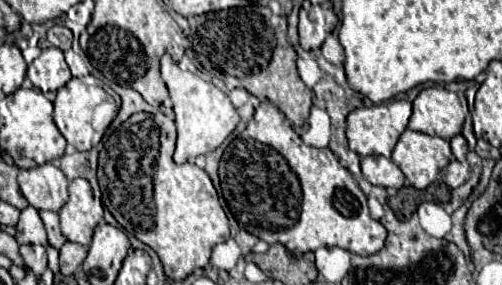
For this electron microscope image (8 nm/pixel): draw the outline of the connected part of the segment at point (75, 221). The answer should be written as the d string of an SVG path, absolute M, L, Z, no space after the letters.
M73 179L69 183L69 201L59 211L59 219L67 241L89 247L93 229L103 219L103 209L95 203L93 189L87 179Z

